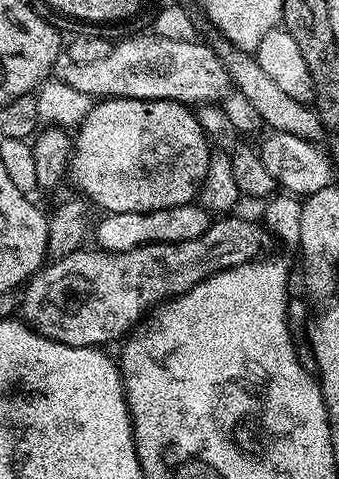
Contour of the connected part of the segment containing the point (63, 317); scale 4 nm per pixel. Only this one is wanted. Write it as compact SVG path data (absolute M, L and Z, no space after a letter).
M234 217L211 221L207 230L192 240L145 243L130 251L81 248L55 257L25 283L21 317L27 326L60 344L109 347L109 342L125 339L163 302L188 292L216 272L248 264L267 253L272 235L265 225Z

